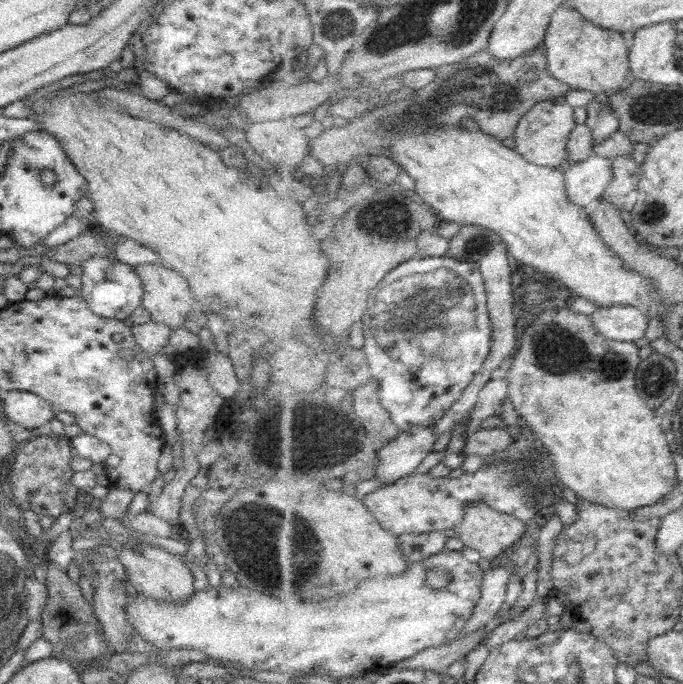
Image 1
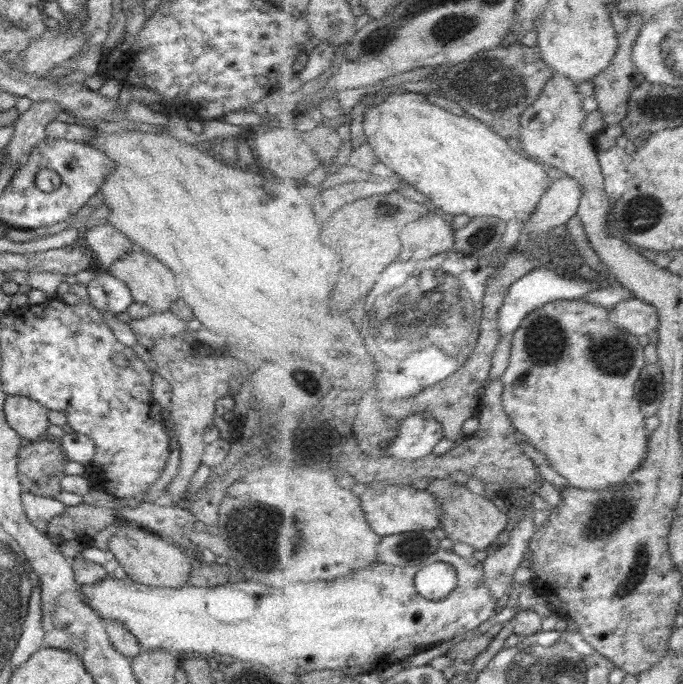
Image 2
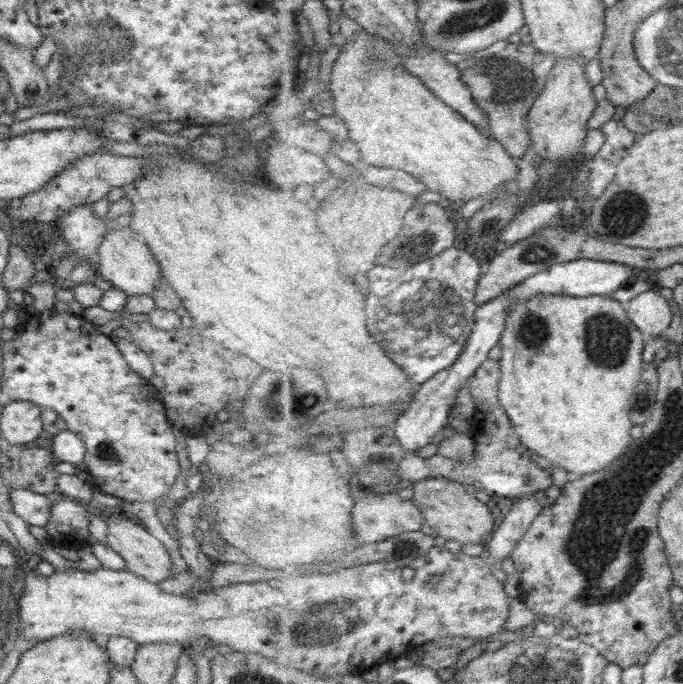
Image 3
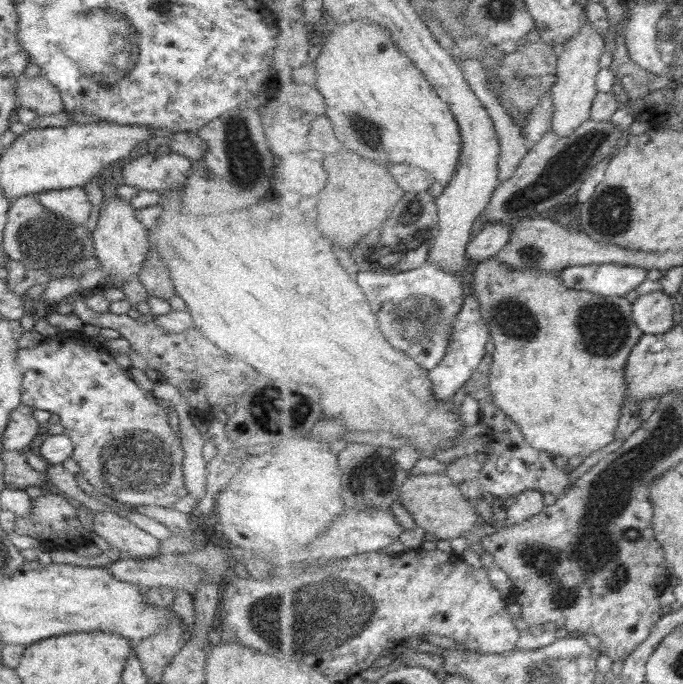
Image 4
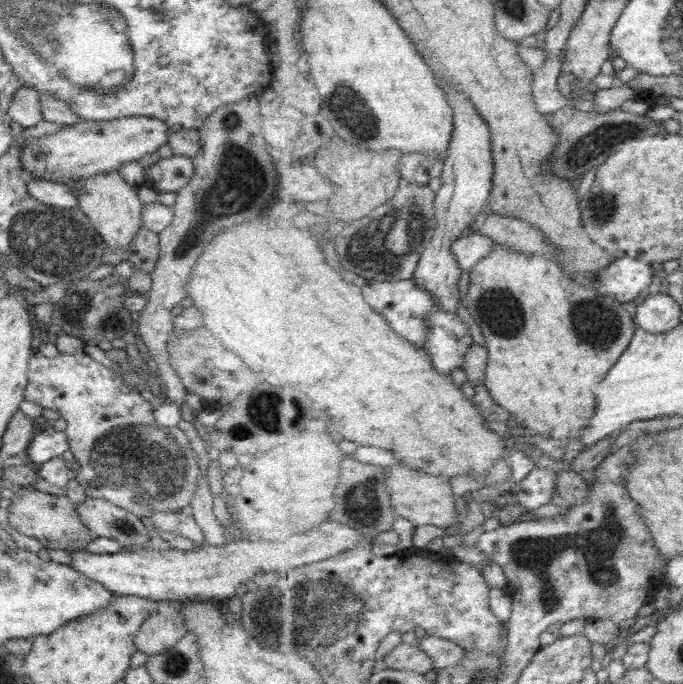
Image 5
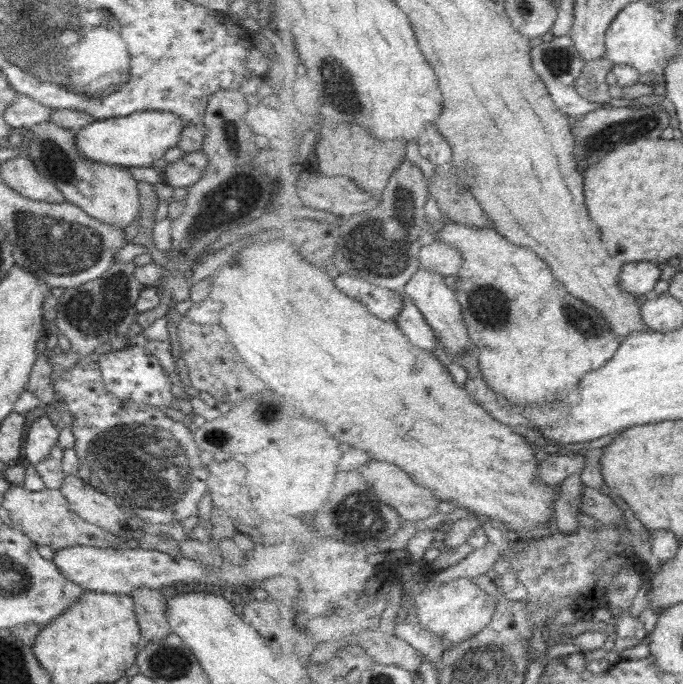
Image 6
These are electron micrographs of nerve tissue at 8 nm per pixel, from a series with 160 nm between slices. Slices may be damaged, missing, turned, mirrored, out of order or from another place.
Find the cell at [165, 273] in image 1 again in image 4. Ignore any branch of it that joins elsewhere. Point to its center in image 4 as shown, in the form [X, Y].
[120, 243]

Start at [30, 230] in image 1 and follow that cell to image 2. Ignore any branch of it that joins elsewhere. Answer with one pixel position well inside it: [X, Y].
[22, 207]

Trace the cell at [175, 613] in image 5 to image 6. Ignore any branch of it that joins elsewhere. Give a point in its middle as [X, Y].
[149, 604]

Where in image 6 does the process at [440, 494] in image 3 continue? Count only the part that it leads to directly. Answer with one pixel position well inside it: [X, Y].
[394, 485]

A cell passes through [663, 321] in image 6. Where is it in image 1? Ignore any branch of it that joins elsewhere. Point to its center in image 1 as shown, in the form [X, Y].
[626, 324]

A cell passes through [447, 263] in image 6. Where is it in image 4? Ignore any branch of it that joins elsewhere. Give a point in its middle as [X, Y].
[492, 240]

